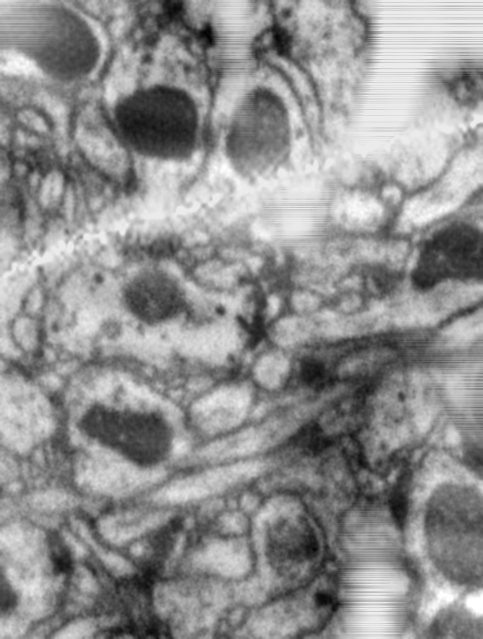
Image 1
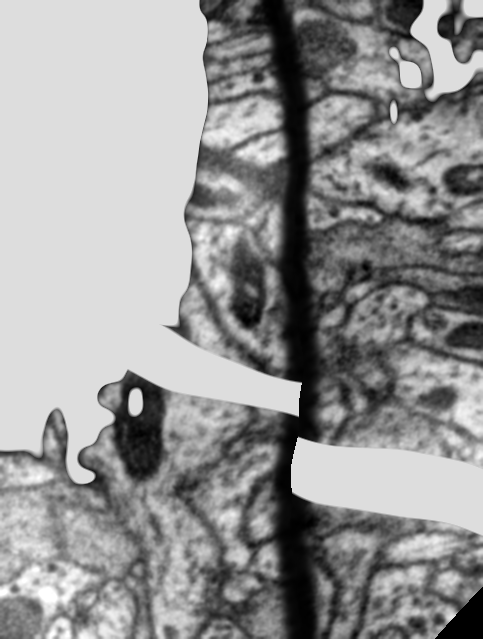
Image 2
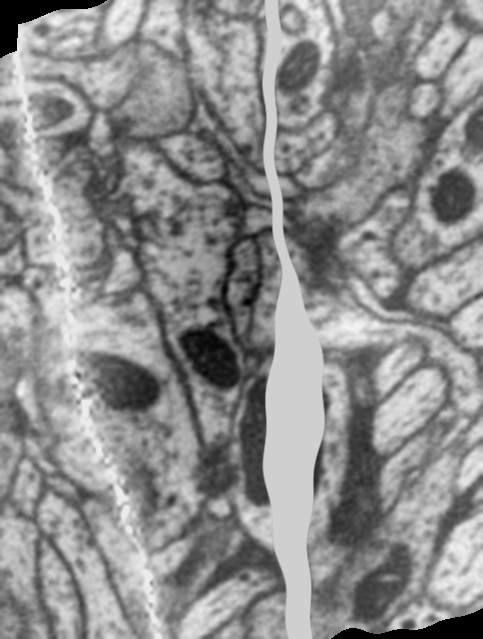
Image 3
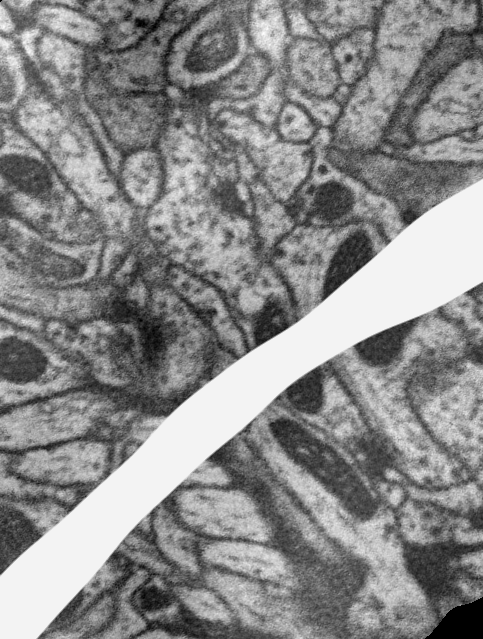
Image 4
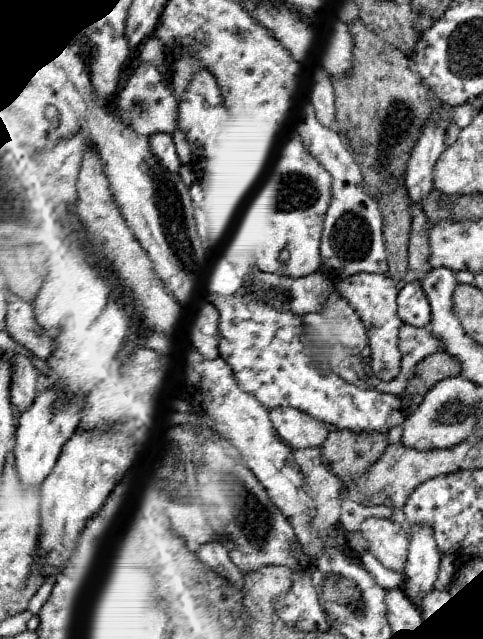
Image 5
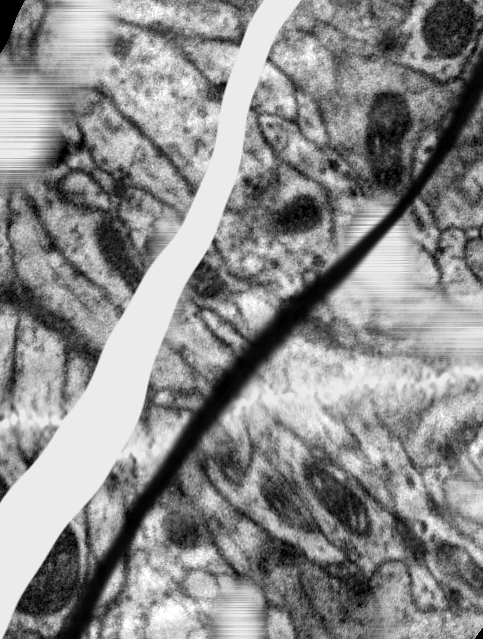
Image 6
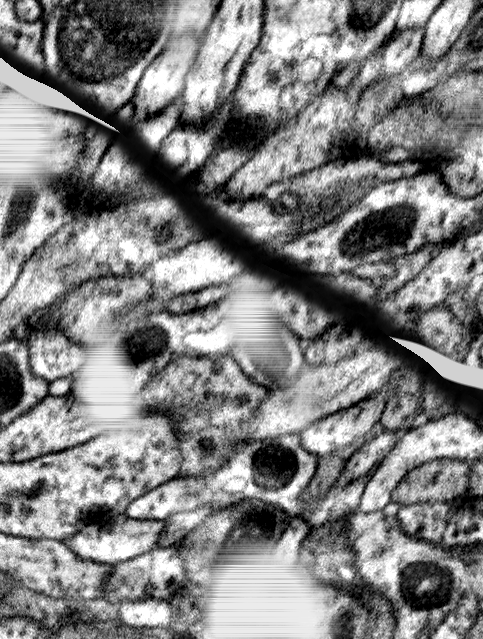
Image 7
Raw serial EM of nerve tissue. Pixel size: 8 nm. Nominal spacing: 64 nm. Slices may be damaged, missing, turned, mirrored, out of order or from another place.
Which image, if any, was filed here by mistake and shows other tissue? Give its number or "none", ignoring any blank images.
1

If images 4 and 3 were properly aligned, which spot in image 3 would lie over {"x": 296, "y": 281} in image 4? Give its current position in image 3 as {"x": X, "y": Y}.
{"x": 156, "y": 339}

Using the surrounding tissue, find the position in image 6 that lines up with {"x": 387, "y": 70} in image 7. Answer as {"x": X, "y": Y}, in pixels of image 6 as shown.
{"x": 278, "y": 625}

